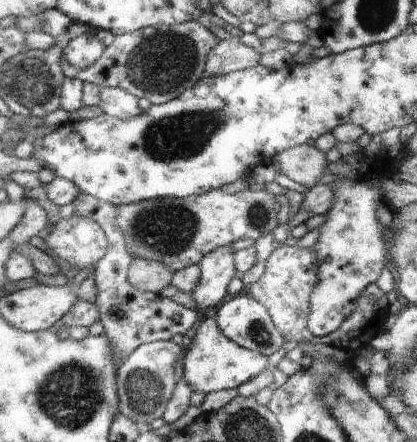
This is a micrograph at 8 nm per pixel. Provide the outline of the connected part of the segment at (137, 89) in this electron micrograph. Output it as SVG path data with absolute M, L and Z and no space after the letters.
M196 21L160 25L158 27L147 27L129 34L116 35L114 41L109 46L105 46L102 56L88 68L72 68L68 62L64 62L64 58L62 58L62 66L64 66L66 76L76 78L83 84L93 83L101 88L122 88L138 100L144 98L152 105L160 105L177 98L188 88L196 86L198 80L205 73L206 56L210 52L210 48L214 48L218 42L219 39L208 28Z

